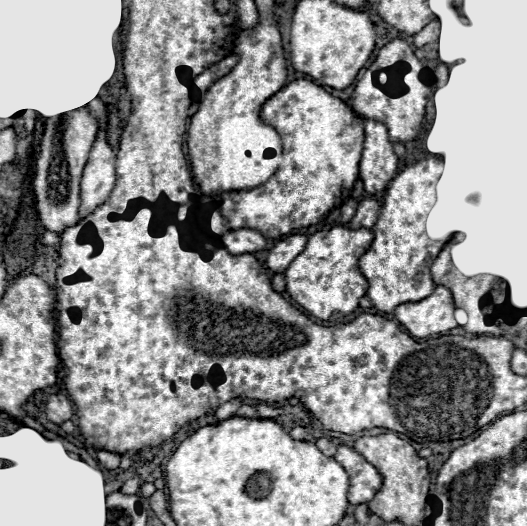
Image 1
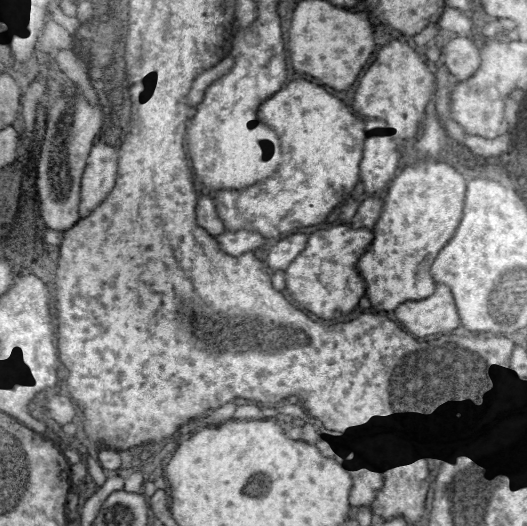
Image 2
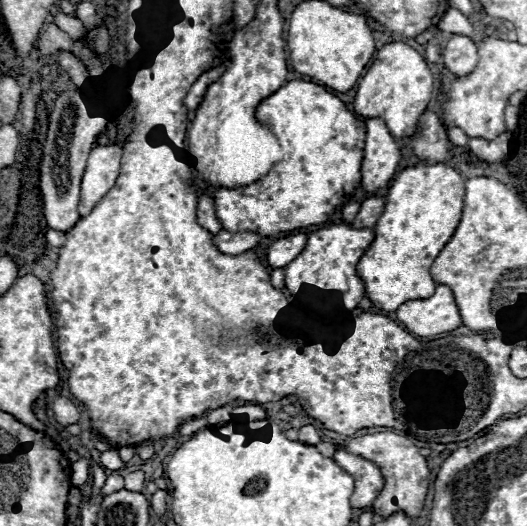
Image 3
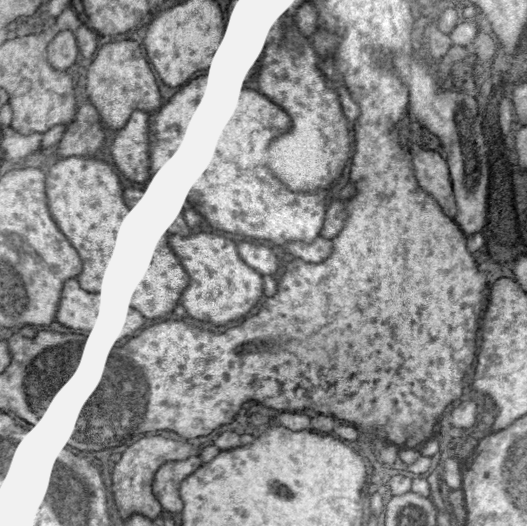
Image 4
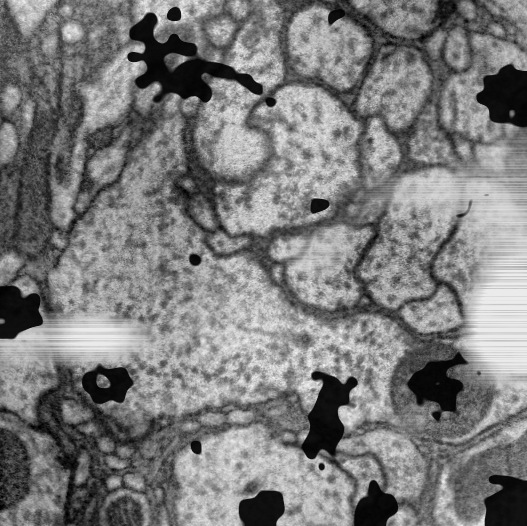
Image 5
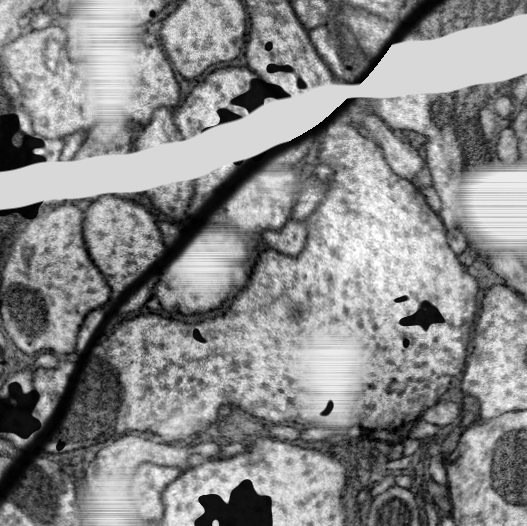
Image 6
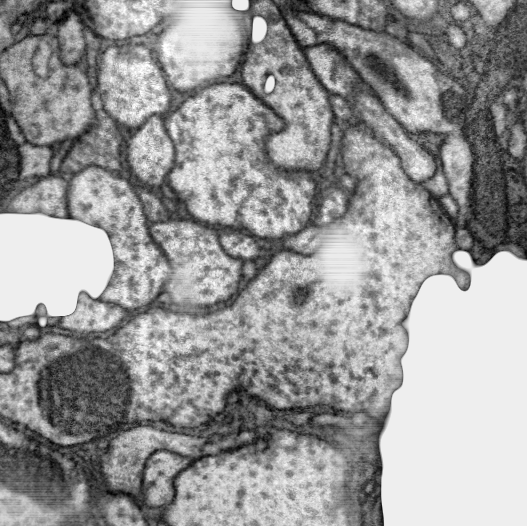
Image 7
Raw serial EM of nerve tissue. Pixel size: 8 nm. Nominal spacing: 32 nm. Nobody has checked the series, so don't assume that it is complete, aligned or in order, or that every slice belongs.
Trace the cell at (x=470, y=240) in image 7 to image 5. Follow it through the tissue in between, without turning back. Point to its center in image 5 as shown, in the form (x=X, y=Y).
(x=60, y=239)

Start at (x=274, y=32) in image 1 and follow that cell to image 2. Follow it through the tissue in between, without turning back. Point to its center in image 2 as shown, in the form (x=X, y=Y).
(x=230, y=149)

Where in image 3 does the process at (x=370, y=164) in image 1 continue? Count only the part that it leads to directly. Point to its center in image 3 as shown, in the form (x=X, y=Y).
(x=382, y=158)

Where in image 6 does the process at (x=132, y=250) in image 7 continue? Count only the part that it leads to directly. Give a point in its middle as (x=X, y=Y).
(x=124, y=243)

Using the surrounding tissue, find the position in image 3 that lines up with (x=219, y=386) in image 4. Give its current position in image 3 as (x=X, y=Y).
(x=322, y=379)

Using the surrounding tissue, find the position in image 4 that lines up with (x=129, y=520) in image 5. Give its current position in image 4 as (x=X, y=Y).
(x=405, y=524)

